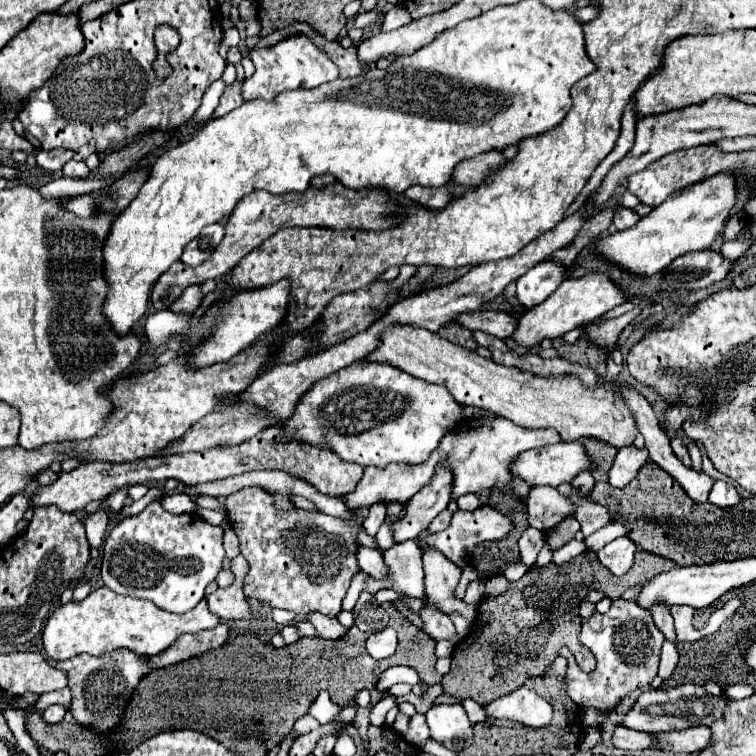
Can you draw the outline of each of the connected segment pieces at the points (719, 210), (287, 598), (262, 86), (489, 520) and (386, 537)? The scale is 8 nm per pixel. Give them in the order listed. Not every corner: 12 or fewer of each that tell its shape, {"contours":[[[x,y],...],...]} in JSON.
{"contours":[[[716,173],[670,195],[598,253],[654,275],[722,237],[738,181]],[[262,487],[224,505],[248,597],[336,617],[364,517],[282,511]],[[306,35],[250,51],[244,99],[312,89],[340,69]],[[494,507],[454,511],[428,537],[460,569],[472,547],[508,535],[512,521]],[[388,519],[376,533],[382,549],[394,547],[394,525],[398,519]]]}

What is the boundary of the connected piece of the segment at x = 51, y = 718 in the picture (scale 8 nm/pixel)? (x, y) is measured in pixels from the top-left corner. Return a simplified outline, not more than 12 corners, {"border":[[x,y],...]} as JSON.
{"border":[[50,705],[42,711],[46,723],[58,723],[66,709],[62,705]]}

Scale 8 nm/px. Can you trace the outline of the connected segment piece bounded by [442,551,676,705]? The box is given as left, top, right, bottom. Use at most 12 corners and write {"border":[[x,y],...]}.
{"border":[[588,551],[480,601],[444,693],[488,705],[578,641],[578,605],[676,563],[616,577]]}

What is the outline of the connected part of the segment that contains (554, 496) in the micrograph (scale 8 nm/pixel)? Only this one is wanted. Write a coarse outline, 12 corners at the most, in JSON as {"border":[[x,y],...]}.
{"border":[[554,487],[526,497],[530,527],[554,527],[572,515],[572,501]]}

